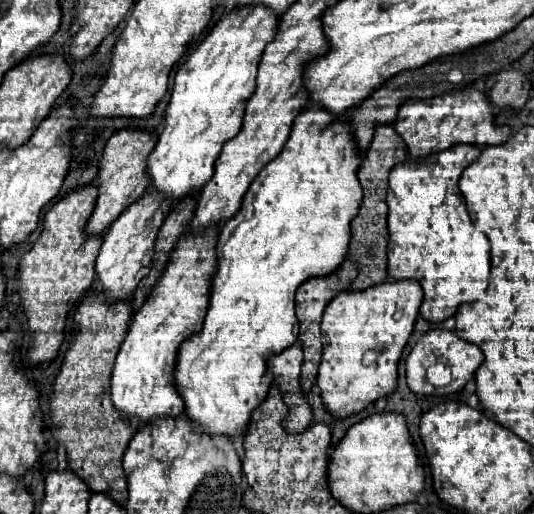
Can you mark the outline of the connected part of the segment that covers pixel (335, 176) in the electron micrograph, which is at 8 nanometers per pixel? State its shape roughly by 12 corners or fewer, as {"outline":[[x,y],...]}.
{"outline":[[308,106],[218,234],[174,384],[244,434],[296,288],[346,258],[348,116]]}

